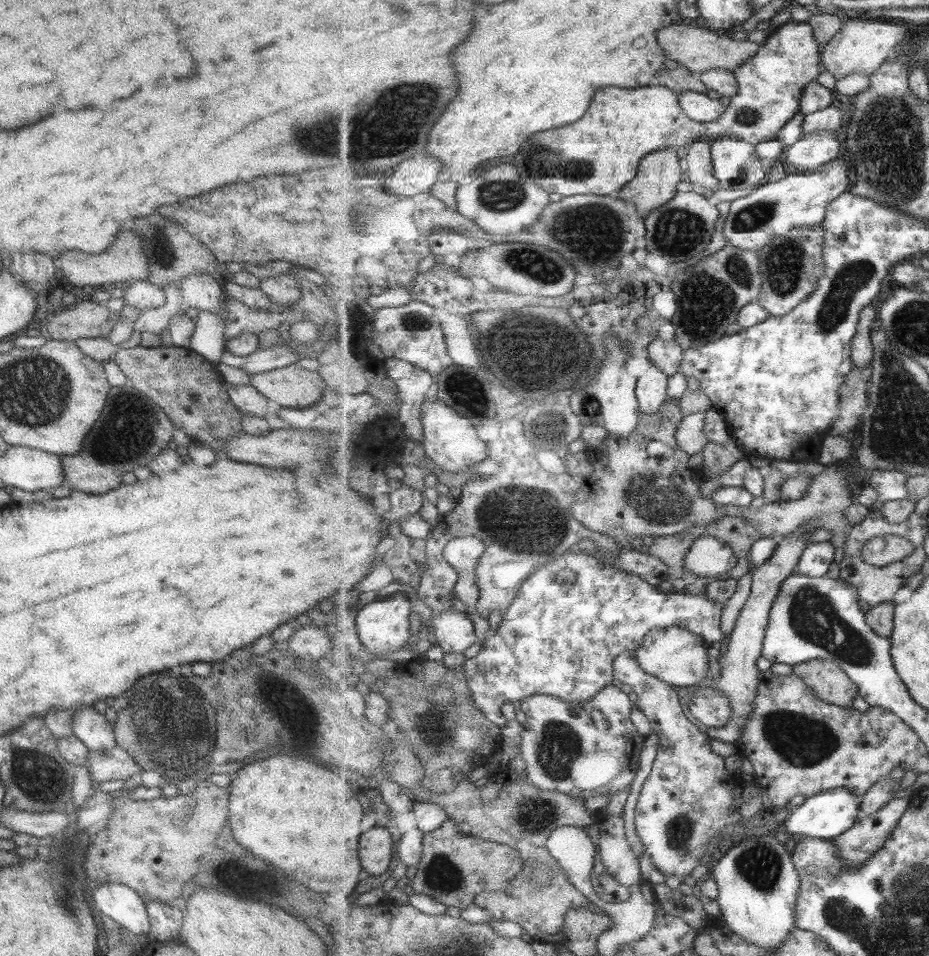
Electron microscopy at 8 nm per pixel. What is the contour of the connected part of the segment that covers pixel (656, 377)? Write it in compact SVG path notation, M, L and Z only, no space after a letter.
M649 359L649 363L651 364L649 369L646 372L644 372L643 375L637 378L637 388L635 388L635 396L637 396L637 402L639 402L639 408L642 409L642 413L653 416L653 415L657 415L659 413L659 410L669 400L668 397L669 377L667 377L667 374L665 374L663 370L660 370L660 368L656 367L656 364L651 363L650 359Z

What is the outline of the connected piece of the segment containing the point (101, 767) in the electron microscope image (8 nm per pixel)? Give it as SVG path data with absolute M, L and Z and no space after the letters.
M113 745L109 751L89 751L89 755L87 755L86 768L89 770L91 780L98 784L115 779L127 780L130 776L133 776L133 774L141 774L143 772L143 768L137 766L133 758L131 758L131 756L129 756L129 754L127 754L127 752L125 752L125 750L123 750L119 745Z

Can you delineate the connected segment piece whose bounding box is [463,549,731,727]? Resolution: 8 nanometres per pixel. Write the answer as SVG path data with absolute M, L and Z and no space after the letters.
M574 549L529 576L496 633L488 633L480 651L464 661L463 671L469 680L474 703L489 720L500 727L507 726L507 717L502 712L504 704L520 705L523 699L539 694L559 697L569 703L595 698L603 688L616 683L614 662L619 654L637 650L654 629L680 627L703 636L708 644L726 642L729 645L731 635L722 632L724 609L723 603L709 599L707 594L671 592L666 595L639 575L604 566L595 555Z

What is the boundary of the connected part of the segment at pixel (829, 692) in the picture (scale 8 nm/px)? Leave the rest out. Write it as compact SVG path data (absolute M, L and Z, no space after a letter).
M815 659L794 666L794 674L815 692L815 696L843 708L853 708L859 687L833 660Z

